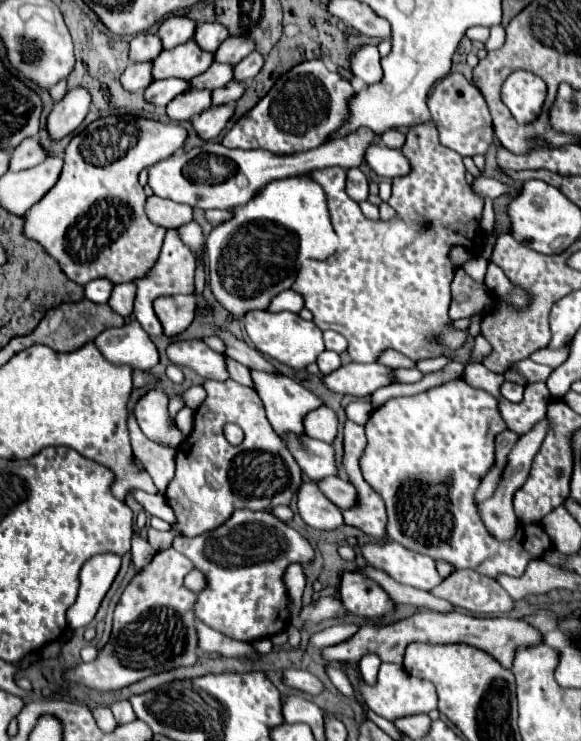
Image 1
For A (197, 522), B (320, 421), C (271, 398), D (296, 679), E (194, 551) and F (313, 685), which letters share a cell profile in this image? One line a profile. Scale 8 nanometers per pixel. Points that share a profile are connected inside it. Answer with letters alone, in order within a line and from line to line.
A
B
C
D F
E

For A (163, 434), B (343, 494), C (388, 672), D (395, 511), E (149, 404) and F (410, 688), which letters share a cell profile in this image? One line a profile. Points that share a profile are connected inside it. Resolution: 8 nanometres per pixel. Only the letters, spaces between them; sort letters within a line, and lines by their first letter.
A E
B
C F
D

